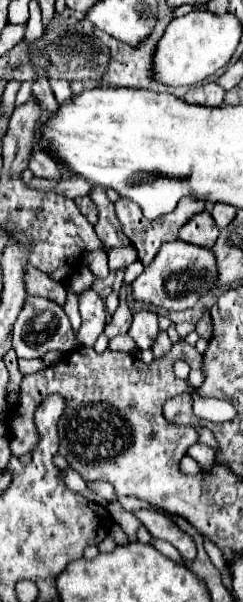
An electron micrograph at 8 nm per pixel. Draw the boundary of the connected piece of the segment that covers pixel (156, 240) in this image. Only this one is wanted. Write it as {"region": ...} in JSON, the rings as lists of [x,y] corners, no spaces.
{"region":[[[120,197],[120,199],[114,203],[114,207],[116,207],[116,215],[118,215],[118,219],[120,219],[120,225],[122,225],[124,235],[132,241],[132,245],[134,245],[136,251],[138,251],[138,261],[140,261],[142,265],[148,265],[148,263],[156,257],[156,253],[158,253],[158,249],[160,249],[162,243],[166,243],[166,241],[176,241],[176,239],[178,239],[178,229],[180,229],[190,217],[194,217],[196,213],[200,213],[200,211],[204,209],[204,203],[198,201],[198,199],[194,199],[194,197],[184,197],[184,199],[180,199],[178,207],[176,207],[172,213],[168,213],[168,215],[164,215],[164,217],[158,217],[156,221],[148,221],[148,219],[142,215],[140,207],[138,207],[134,201],[128,201],[128,199],[124,199],[124,197]]]}

